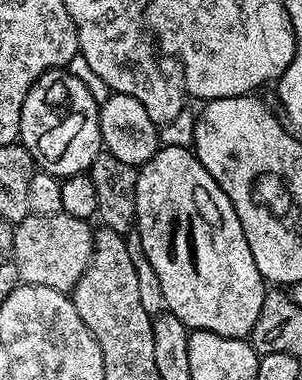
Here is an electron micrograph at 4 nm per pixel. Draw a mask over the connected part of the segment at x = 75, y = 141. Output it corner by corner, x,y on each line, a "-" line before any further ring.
50,69
33,83
21,107
18,140
31,152
36,166
60,179
87,173
103,149
99,126
100,102
79,77
63,69

